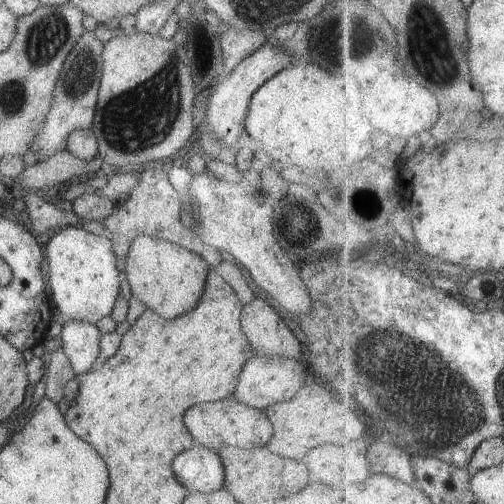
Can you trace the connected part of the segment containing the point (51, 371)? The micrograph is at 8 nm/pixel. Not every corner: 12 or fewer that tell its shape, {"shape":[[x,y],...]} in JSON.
{"shape":[[61,348],[51,352],[45,396],[57,404],[75,378]]}

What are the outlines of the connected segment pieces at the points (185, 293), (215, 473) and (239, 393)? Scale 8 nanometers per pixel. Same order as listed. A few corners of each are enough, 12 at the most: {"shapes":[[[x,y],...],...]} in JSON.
{"shapes":[[[137,235],[124,289],[162,319],[195,306],[208,264]],[[193,442],[171,462],[188,490],[224,486],[218,453]],[[255,354],[233,396],[266,410],[307,380],[298,359]]]}

